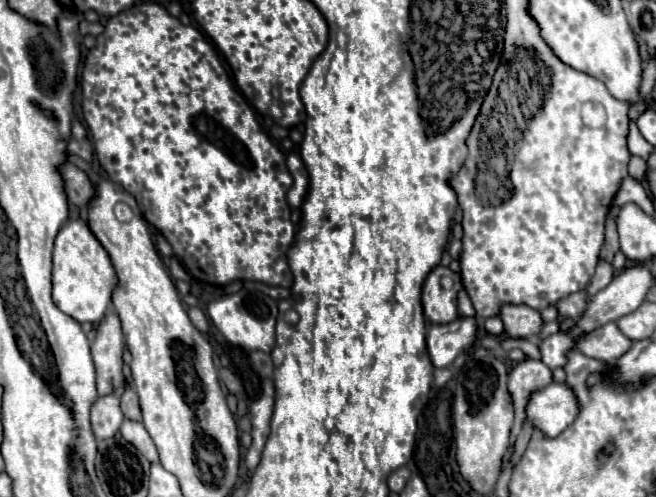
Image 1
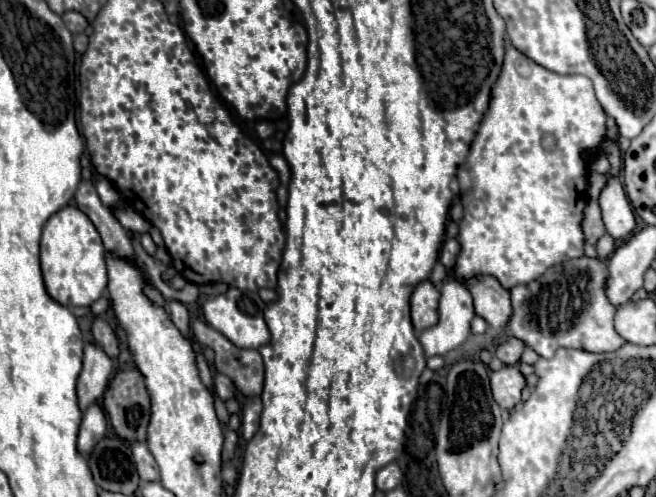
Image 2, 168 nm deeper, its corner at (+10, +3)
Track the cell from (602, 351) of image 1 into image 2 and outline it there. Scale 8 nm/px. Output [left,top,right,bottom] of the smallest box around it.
[508,257,626,357]

